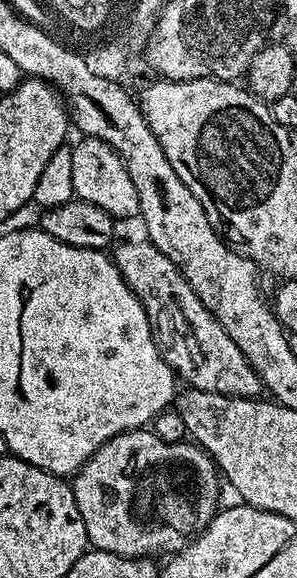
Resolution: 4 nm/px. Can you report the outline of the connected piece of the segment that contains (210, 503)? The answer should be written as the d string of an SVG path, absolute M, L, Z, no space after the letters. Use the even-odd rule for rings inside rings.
M150 430L123 432L110 438L70 480L78 514L86 522L89 545L101 552L137 558L152 558L157 555L155 552L175 554L191 544L218 511L220 484L221 473L199 444L162 442Z

